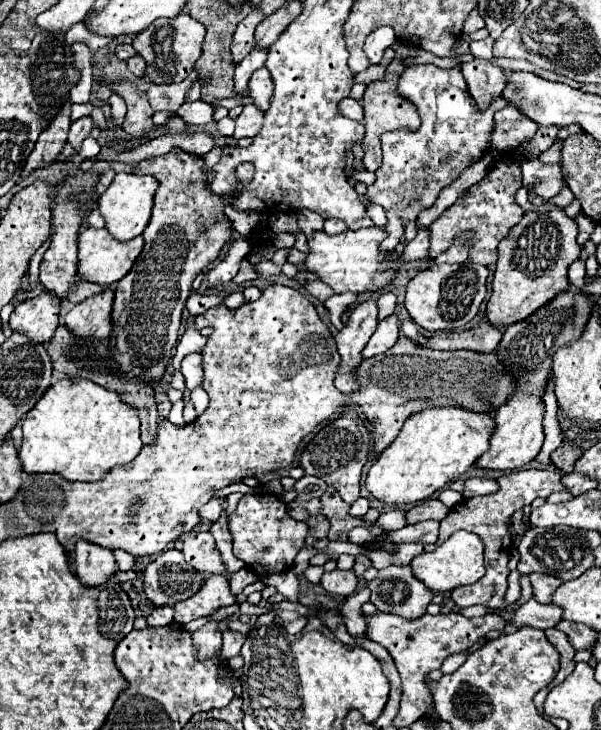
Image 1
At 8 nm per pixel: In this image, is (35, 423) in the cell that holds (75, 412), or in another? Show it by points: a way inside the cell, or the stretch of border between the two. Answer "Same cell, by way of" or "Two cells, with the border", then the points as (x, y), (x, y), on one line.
Same cell, by way of (55, 423)

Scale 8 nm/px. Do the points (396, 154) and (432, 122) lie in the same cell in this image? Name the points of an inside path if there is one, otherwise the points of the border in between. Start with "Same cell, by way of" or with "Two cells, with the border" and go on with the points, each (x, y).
Same cell, by way of (420, 145)

